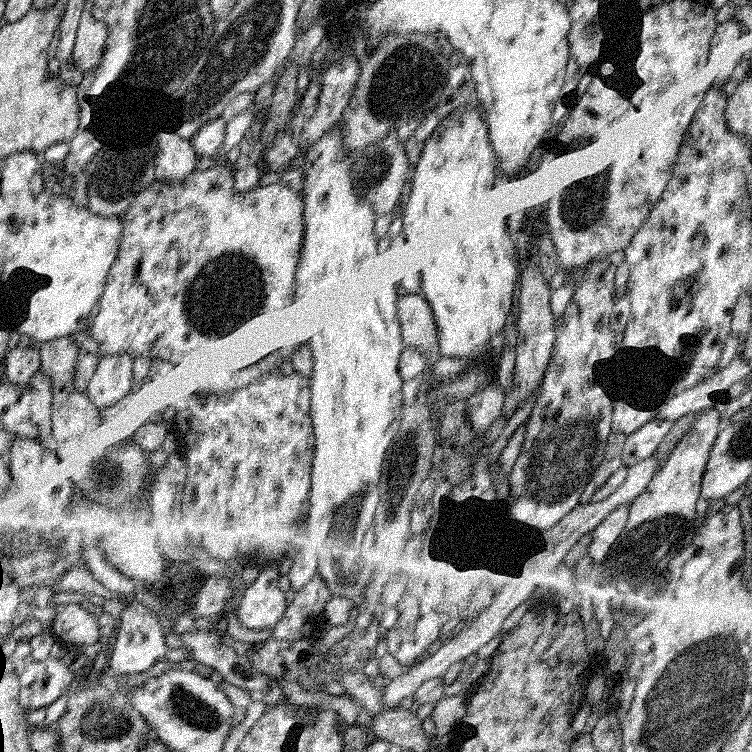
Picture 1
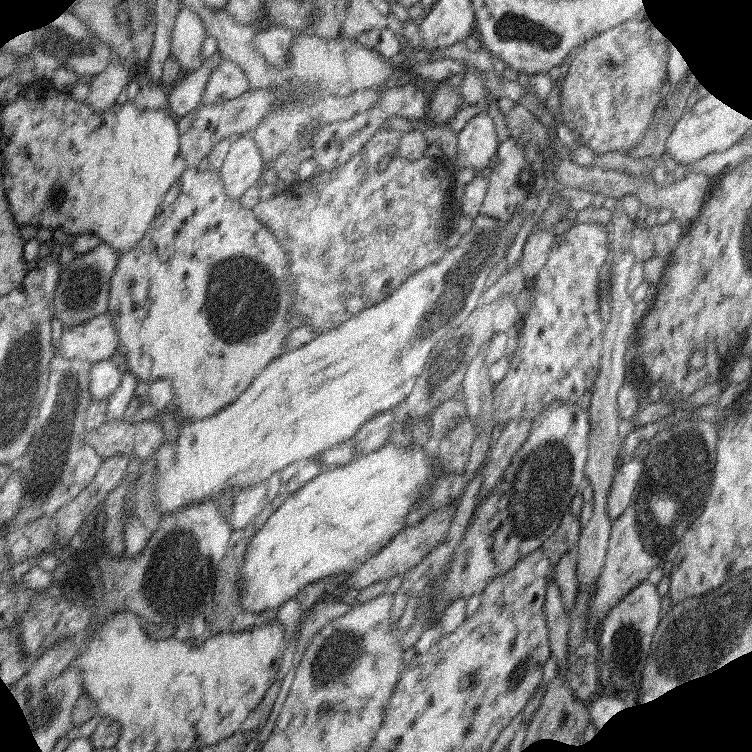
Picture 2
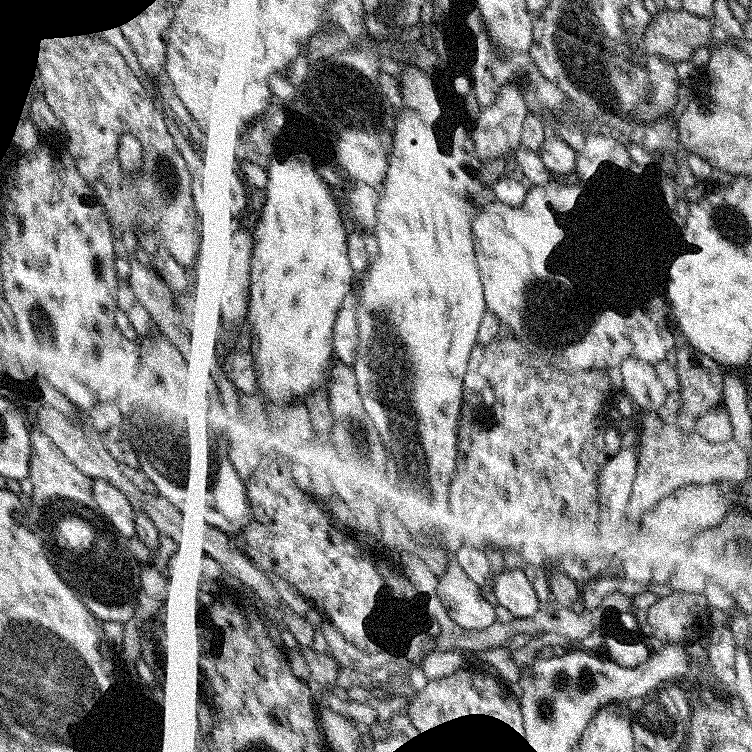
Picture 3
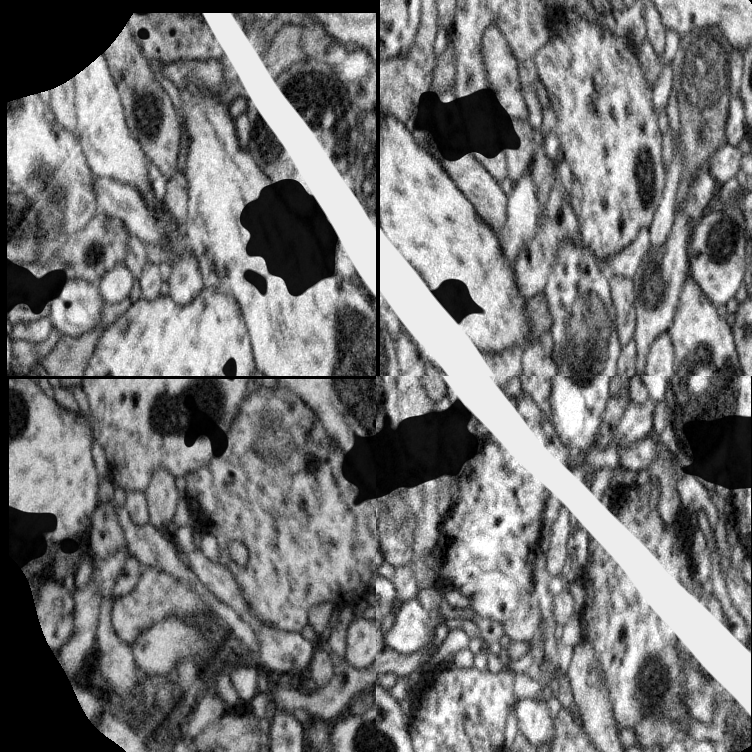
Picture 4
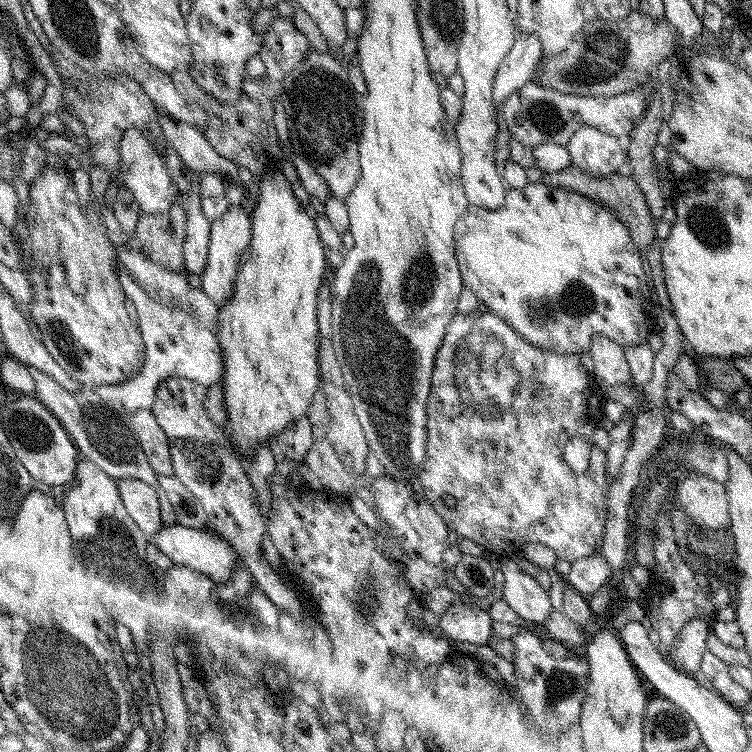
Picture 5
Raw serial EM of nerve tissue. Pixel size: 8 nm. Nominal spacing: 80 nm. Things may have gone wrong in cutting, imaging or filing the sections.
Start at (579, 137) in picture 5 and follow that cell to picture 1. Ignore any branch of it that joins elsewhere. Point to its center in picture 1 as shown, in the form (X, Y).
(176, 160)

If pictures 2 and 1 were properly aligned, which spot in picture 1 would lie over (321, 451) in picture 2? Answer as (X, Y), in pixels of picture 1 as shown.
(405, 299)

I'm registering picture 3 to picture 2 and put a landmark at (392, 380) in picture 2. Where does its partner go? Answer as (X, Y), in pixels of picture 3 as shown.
(385, 391)

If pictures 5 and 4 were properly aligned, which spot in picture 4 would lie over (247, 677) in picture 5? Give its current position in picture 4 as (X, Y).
(616, 593)

